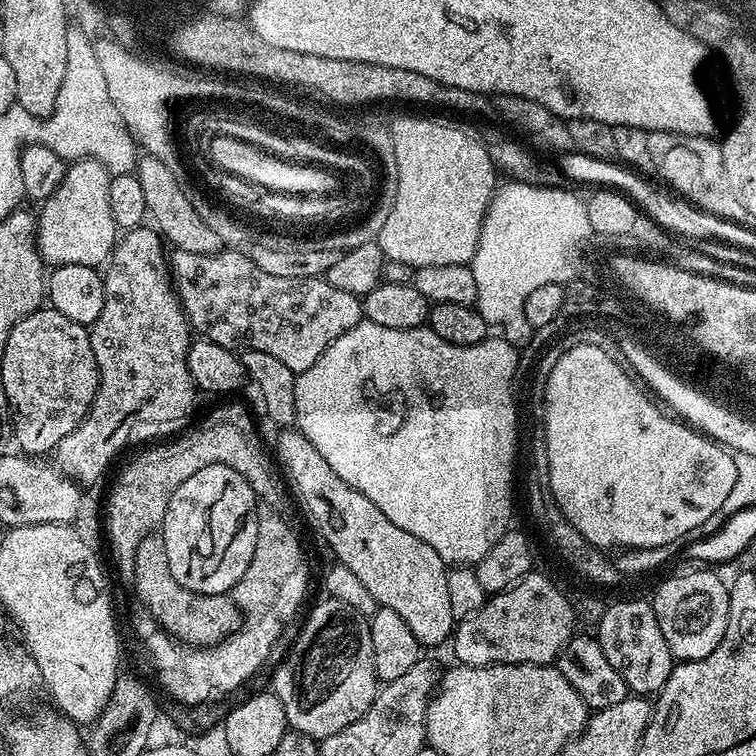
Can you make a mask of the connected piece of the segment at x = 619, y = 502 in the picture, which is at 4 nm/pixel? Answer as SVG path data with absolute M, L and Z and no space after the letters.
M598 345L574 346L572 350L566 351L558 358L557 365L550 371L549 380L545 384L542 401L542 408L544 408L542 433L545 438L545 446L548 448L552 497L555 498L556 505L560 507L565 518L574 526L574 530L578 530L578 534L582 534L582 538L586 538L586 542L590 542L601 550L657 548L667 544L675 545L676 540L682 539L687 532L695 533L696 528L702 526L702 522L706 522L706 518L710 518L710 514L714 514L714 510L718 510L722 506L722 502L726 502L730 490L734 490L736 457L723 444L709 440L707 436L679 419L667 417L663 413L661 405L623 367L620 369L616 365L617 357L615 355L613 355L614 357L607 356L604 352L606 352L605 349Z

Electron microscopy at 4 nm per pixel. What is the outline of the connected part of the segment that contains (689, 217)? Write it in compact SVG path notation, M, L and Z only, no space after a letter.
M571 152L568 153L568 160L559 159L558 168L576 182L598 183L596 184L598 186L618 189L621 193L628 196L634 204L638 205L646 216L668 232L673 232L674 230L678 234L692 238L701 238L702 240L717 239L716 232L710 232L708 228L702 228L702 224L708 224L708 222L704 222L705 213L702 213L689 203L683 202L673 195L670 195L670 197L666 193L660 192L650 183L642 180L644 178L641 175L638 175L635 171L627 167L618 165L613 161L600 160L586 154Z

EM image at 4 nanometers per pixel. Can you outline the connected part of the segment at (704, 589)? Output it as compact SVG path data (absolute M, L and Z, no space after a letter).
M715 571L684 572L681 576L672 576L664 580L650 596L658 626L662 626L662 635L670 646L677 661L704 660L710 650L722 642L726 634L726 622L730 614L728 601L728 584L715 576Z

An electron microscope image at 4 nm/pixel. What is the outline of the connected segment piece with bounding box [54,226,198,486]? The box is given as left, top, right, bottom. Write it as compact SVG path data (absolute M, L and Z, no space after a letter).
M152 226L129 228L119 237L112 249L110 263L104 276L102 314L90 326L88 337L100 371L100 385L88 411L79 426L54 450L55 467L81 486L96 484L104 476L108 463L131 442L135 436L156 436L171 428L180 428L196 408L198 389L188 369L190 325L188 316L180 307L170 271L170 260L164 256L165 241Z

